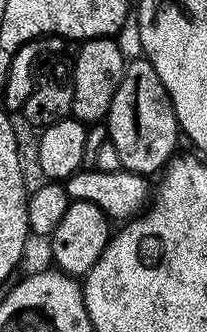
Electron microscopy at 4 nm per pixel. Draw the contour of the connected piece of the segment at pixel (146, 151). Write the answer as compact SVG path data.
M138 56L135 62L134 59L127 61L120 88L116 88L116 96L112 96L112 108L107 112L104 123L109 142L116 144L122 169L131 170L134 174L157 175L179 149L180 127L170 93L145 56Z

